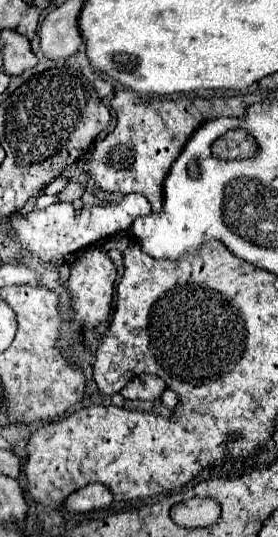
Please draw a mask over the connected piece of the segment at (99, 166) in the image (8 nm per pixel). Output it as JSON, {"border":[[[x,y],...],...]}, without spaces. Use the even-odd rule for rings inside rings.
{"border":[[[117,91],[111,99],[111,107],[117,113],[115,129],[101,141],[101,147],[93,149],[91,161],[81,167],[87,169],[93,181],[107,193],[141,193],[157,213],[163,207],[163,181],[171,169],[171,163],[179,157],[193,131],[211,119],[221,115],[241,117],[251,105],[251,95],[237,97],[213,97],[213,99],[163,99],[163,97],[139,97],[133,91]]]}

